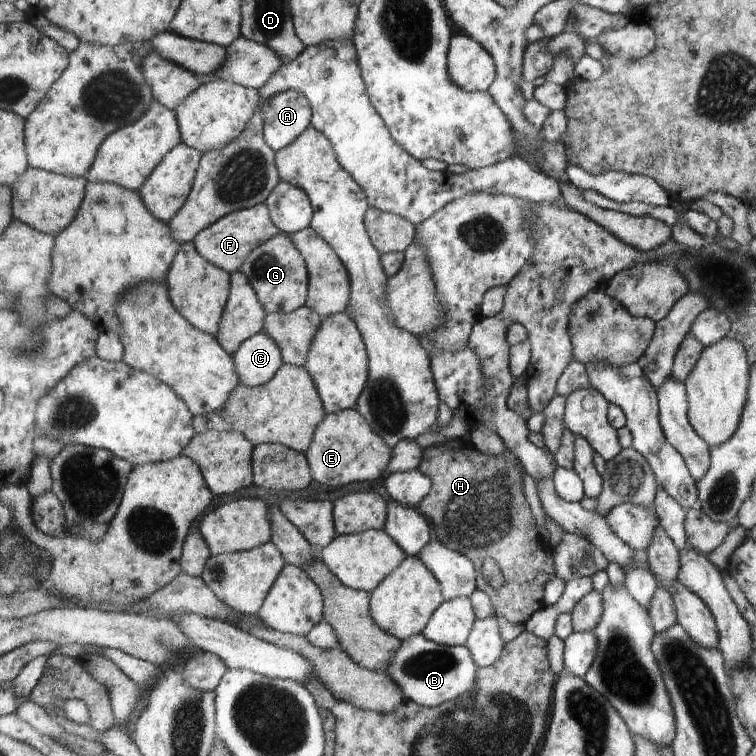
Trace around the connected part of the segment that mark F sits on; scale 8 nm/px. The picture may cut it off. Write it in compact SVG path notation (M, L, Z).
M260 203L252 208L245 208L233 212L219 220L216 224L209 226L194 240L197 251L211 264L223 268L229 275L241 271L241 266L249 259L249 256L265 242L269 242L280 234L275 222L269 213L266 203Z

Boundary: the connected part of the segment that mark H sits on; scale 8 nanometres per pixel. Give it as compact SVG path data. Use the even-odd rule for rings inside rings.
M472 442L463 444L461 450L449 446L431 446L422 450L422 460L417 468L431 478L433 486L432 492L429 492L418 509L428 520L432 520L439 541L473 562L477 572L477 589L491 598L499 616L503 616L511 624L525 628L528 621L547 606L542 592L547 582L556 576L556 557L555 550L544 544L539 528L535 528L531 506L523 492L522 473L526 469L517 454L505 447L502 455L489 456L475 449ZM485 558L493 559L504 576L504 583L497 590L483 580L481 566Z

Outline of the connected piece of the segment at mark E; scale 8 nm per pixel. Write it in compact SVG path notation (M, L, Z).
M356 409L328 414L324 422L317 427L312 442L306 456L313 479L327 486L379 480L389 474L391 461L395 458L393 449Z

